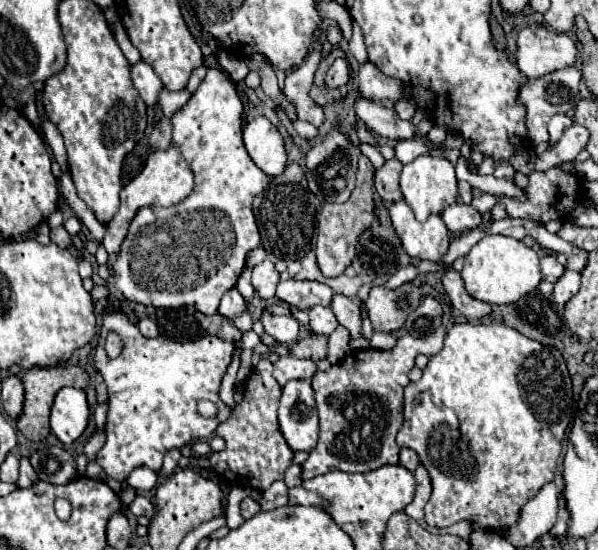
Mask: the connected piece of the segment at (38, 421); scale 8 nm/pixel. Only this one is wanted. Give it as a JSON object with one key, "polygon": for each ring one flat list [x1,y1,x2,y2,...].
{"polygon":[[57,365,57,367,49,367,49,369,41,369,41,367,33,367,29,371,23,373,21,377,23,385,25,385,25,403,23,403,23,413,19,415,17,429,29,439,29,441,45,441,45,437,51,433,49,429,49,409,53,405,53,397,61,387,79,387,85,389,89,385,89,377,87,371,83,371,77,365]]}

